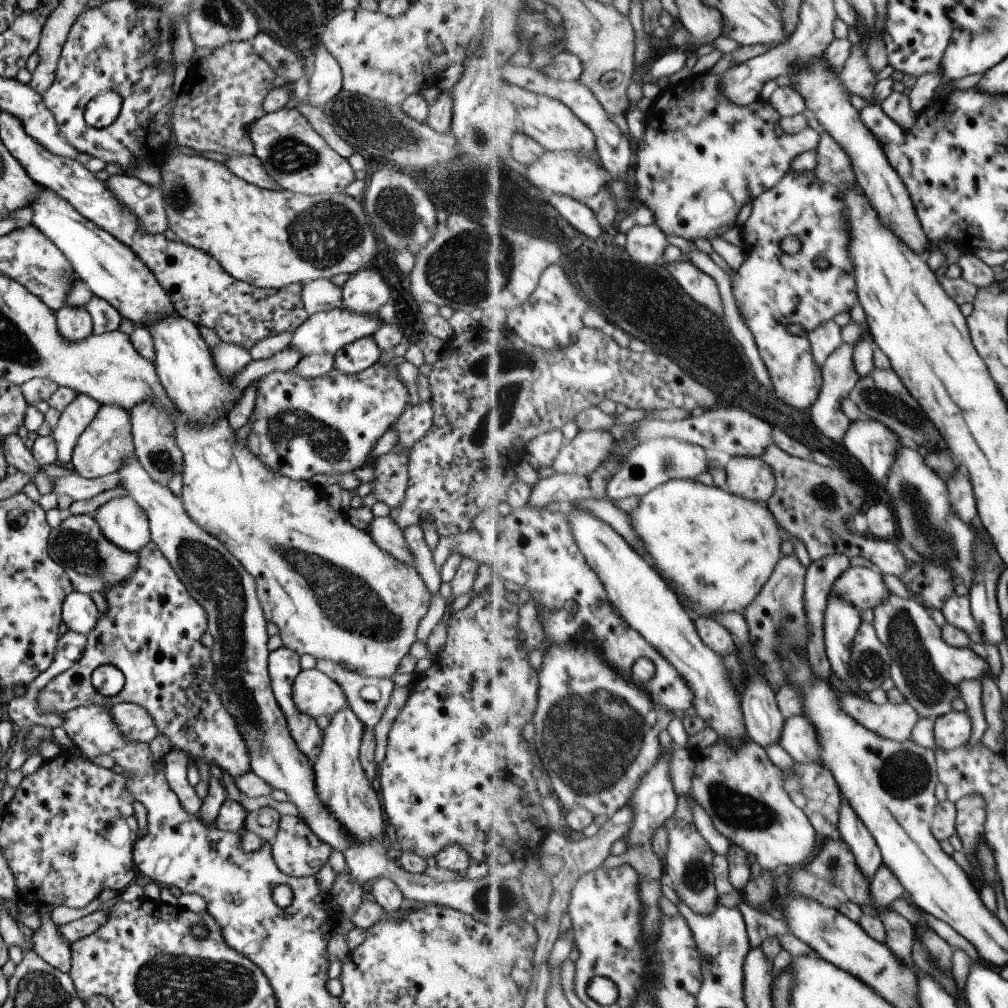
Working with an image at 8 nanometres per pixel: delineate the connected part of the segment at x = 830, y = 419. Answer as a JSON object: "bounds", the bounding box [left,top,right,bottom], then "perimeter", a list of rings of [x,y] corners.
{"bounds":[809,342,860,440],"perimeter":[[[844,342],[833,354],[830,354],[825,366],[822,366],[821,369],[824,383],[820,398],[809,410],[810,419],[813,424],[817,424],[817,428],[821,428],[821,432],[825,436],[829,436],[833,440],[843,440],[852,421],[843,414],[841,402],[843,402],[843,398],[849,397],[860,379],[857,370],[855,370],[855,364],[853,364],[853,345]]]}

